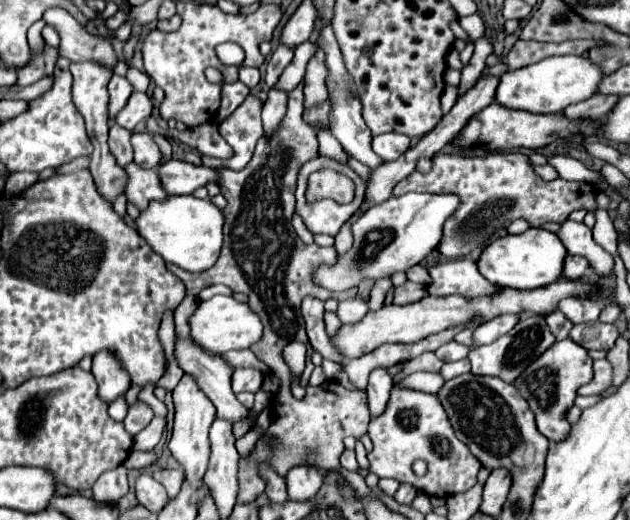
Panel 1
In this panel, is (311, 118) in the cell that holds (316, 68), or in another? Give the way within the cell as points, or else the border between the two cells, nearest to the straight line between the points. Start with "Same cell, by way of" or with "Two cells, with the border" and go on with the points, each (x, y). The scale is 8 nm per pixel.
Two cells, with the border (304, 110), (312, 109), (313, 107), (322, 104), (324, 100), (328, 100)

